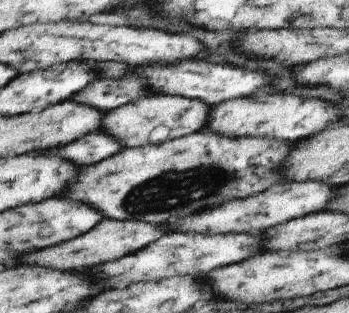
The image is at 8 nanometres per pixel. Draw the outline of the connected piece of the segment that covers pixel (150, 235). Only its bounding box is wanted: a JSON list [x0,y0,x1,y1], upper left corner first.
[24,219,166,269]

